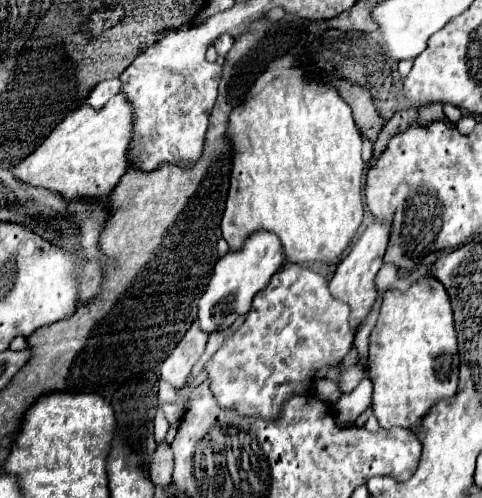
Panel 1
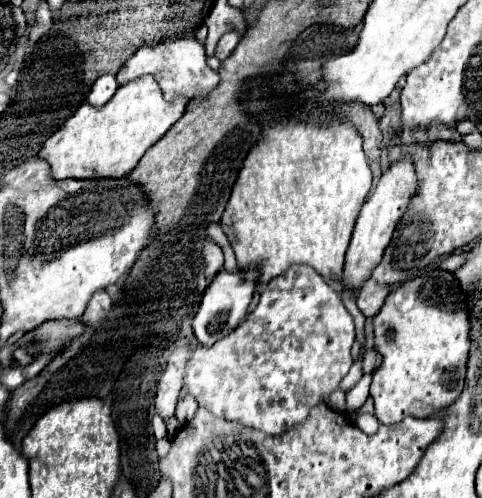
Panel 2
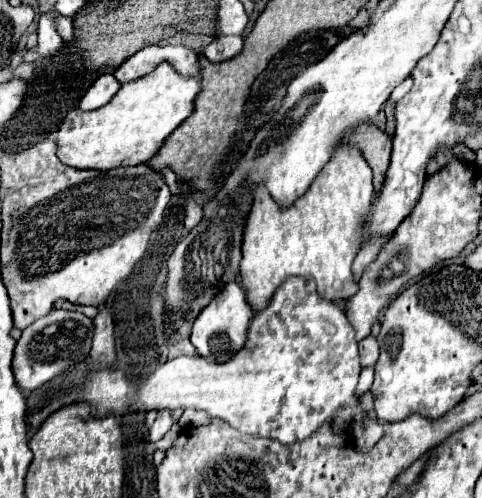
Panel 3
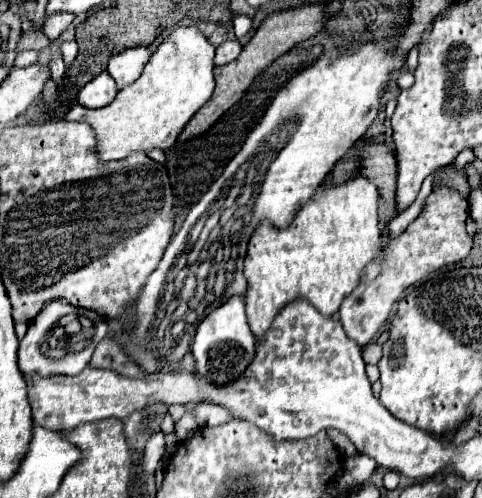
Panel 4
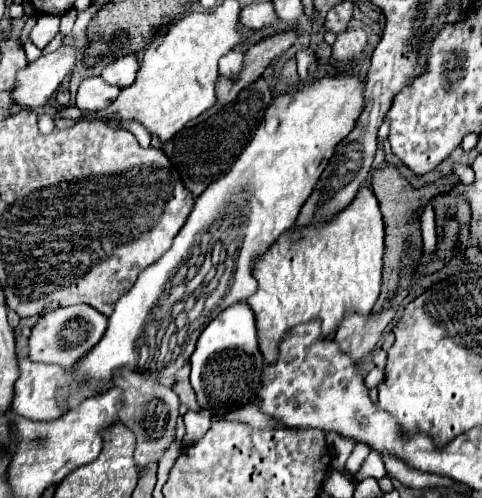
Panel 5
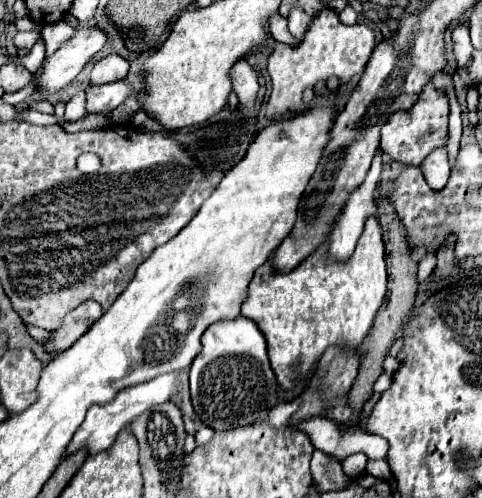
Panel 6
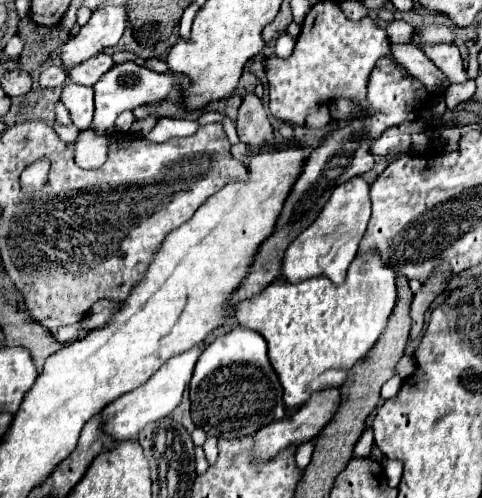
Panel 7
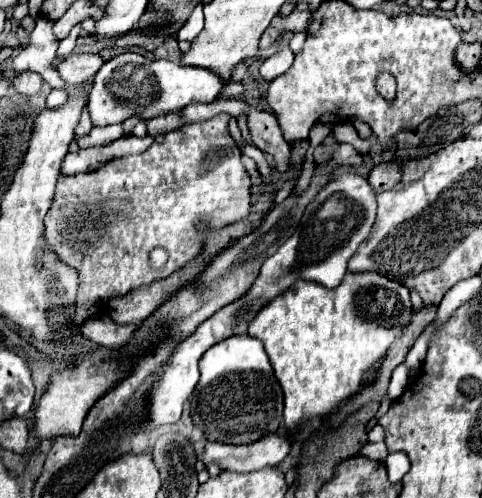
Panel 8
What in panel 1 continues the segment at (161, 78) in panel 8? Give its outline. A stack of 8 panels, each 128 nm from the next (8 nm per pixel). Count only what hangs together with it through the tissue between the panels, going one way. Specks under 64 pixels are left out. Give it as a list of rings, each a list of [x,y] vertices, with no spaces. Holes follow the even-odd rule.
[[[118,78],[104,80],[104,82],[100,82],[100,84],[90,92],[90,96],[86,98],[86,104],[92,106],[94,110],[104,108],[104,104],[106,104],[112,96],[116,96],[118,92],[120,92],[120,80],[118,80]]]

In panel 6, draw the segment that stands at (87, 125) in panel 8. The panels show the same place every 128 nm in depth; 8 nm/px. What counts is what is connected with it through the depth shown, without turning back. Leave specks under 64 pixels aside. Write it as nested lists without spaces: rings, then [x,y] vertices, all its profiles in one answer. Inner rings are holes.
[[[74,96],[68,104],[66,104],[66,120],[68,122],[76,122],[80,118],[86,116],[86,104],[84,104],[84,96]]]

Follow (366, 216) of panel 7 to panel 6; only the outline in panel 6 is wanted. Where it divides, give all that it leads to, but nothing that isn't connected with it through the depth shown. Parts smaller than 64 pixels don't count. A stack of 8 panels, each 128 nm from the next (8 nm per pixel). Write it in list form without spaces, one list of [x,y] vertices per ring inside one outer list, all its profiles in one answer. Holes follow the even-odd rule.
[[[366,176],[366,182],[350,194],[346,208],[342,210],[332,232],[328,234],[330,254],[336,256],[336,260],[344,262],[346,258],[350,258],[350,254],[354,252],[354,246],[364,230],[366,216],[376,212],[374,190],[376,190],[378,182],[380,182],[380,176]]]

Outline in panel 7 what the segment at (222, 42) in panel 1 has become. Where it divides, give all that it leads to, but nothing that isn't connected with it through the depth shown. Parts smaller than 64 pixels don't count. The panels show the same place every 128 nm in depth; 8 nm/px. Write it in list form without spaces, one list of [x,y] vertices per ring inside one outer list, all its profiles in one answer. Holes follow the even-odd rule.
[[[246,94],[240,108],[236,130],[242,142],[250,146],[268,146],[274,144],[274,128],[268,120],[268,114],[256,94]]]

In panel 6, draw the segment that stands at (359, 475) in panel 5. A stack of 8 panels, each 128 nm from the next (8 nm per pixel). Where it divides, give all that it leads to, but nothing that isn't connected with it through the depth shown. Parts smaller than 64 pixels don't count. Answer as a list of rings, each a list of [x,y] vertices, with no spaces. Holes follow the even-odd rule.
[[[368,460],[366,472],[370,472],[370,476],[382,478],[382,480],[390,480],[392,478],[392,472],[390,472],[390,466],[388,466],[386,460]]]

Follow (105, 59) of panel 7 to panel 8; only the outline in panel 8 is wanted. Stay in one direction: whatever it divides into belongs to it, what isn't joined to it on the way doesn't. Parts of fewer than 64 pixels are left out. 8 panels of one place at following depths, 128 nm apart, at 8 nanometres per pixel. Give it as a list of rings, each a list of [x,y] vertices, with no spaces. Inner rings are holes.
[[[70,54],[66,60],[56,64],[56,70],[62,80],[70,84],[82,84],[90,82],[102,64],[104,60],[98,54]]]

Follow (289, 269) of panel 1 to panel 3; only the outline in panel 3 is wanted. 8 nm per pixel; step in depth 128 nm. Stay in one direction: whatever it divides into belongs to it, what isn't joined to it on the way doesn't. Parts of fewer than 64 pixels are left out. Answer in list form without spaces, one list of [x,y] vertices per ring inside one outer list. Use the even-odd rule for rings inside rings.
[[[290,276],[280,284],[274,292],[268,306],[254,314],[248,328],[248,338],[242,350],[230,356],[226,362],[208,360],[202,356],[178,356],[168,360],[164,366],[154,370],[146,380],[132,382],[124,376],[124,372],[92,372],[84,386],[78,390],[82,402],[92,406],[94,416],[102,414],[124,414],[132,408],[164,410],[164,408],[196,408],[204,410],[208,416],[222,418],[232,424],[236,430],[252,436],[272,438],[282,444],[292,444],[306,440],[320,424],[332,420],[338,410],[350,408],[352,420],[362,420],[370,412],[360,406],[360,400],[354,396],[354,388],[360,376],[360,360],[358,360],[358,344],[354,338],[354,328],[348,322],[344,310],[328,302],[316,292],[316,284],[312,278]]]

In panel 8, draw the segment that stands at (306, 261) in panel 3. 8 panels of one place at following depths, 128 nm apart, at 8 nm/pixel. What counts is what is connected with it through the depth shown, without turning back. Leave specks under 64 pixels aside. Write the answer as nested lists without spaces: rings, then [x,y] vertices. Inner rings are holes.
[[[348,272],[334,290],[300,280],[268,302],[250,322],[248,334],[264,342],[282,386],[286,428],[296,430],[302,414],[322,416],[356,394],[364,372],[388,352],[410,314],[408,288],[376,272]]]

